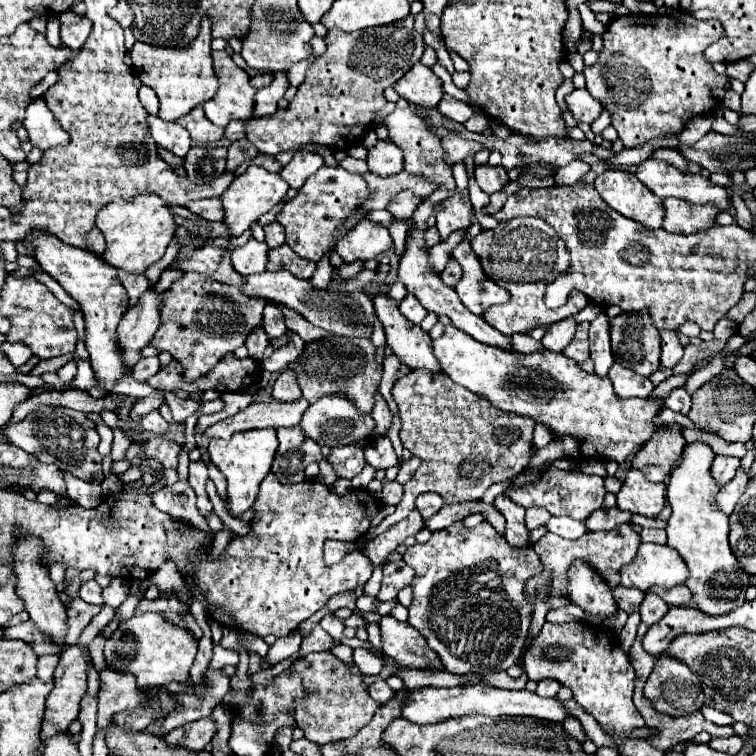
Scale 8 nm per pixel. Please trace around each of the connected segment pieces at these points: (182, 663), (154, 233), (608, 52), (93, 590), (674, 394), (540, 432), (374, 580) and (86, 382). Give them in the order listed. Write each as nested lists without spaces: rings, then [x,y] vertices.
[[[135,614],[131,620],[121,622],[113,636],[105,642],[105,658],[117,670],[127,670],[135,674],[137,686],[165,686],[173,680],[183,682],[189,678],[189,668],[197,654],[199,640],[193,636],[191,630],[185,630],[163,614]]]
[[[137,194],[133,200],[115,200],[107,204],[97,214],[97,228],[105,234],[107,250],[103,254],[105,262],[115,268],[123,268],[127,272],[145,272],[151,264],[159,262],[175,236],[175,212],[157,194]]]
[[[681,8],[667,10],[663,14],[627,14],[615,16],[603,34],[603,52],[593,66],[585,66],[583,74],[587,90],[611,112],[613,126],[619,132],[625,148],[651,142],[655,138],[679,136],[693,116],[703,116],[719,108],[719,100],[711,94],[715,88],[723,88],[727,78],[719,76],[713,66],[703,58],[703,50],[723,36],[723,26],[717,20],[697,20]]]
[[[89,580],[85,584],[81,584],[81,590],[79,590],[79,596],[89,602],[89,604],[103,604],[103,596],[101,596],[101,586],[95,582],[95,580]]]
[[[675,388],[675,390],[671,390],[671,394],[667,396],[665,406],[667,406],[669,410],[673,410],[673,412],[689,414],[689,410],[691,410],[691,396],[689,396],[683,388]]]
[[[535,426],[533,432],[533,448],[539,450],[543,446],[547,446],[551,442],[551,434],[547,434],[547,430],[543,430],[543,426]]]
[[[377,566],[377,568],[373,570],[373,576],[369,578],[369,582],[363,586],[365,594],[369,594],[369,596],[377,596],[377,592],[379,592],[379,584],[381,584],[381,576],[383,576],[383,572],[381,572],[381,568]]]
[[[75,358],[77,363],[77,376],[75,380],[71,382],[73,388],[79,388],[79,390],[87,390],[87,388],[93,388],[95,386],[95,376],[93,376],[93,370],[91,370],[91,364],[89,360],[81,360]]]

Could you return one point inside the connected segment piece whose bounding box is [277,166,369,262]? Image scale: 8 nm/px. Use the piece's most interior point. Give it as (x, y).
(331, 195)

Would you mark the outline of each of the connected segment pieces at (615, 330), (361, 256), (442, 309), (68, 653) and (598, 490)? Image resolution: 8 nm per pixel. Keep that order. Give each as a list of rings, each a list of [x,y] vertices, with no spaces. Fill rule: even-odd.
[[[623,312],[611,318],[611,350],[615,362],[641,376],[661,368],[661,336],[647,314]]]
[[[363,218],[347,236],[335,246],[341,258],[349,264],[353,260],[371,260],[393,246],[391,234],[383,224]]]
[[[407,218],[407,220],[403,220],[403,222],[405,222],[405,226],[407,226],[407,238],[405,238],[405,248],[407,248],[407,250],[405,250],[405,254],[403,254],[401,262],[399,262],[399,270],[397,270],[397,272],[399,272],[399,280],[405,284],[407,292],[415,294],[417,300],[419,300],[427,310],[433,310],[433,312],[439,314],[439,316],[441,316],[441,314],[449,316],[455,328],[463,330],[465,334],[473,336],[475,340],[485,342],[485,344],[491,344],[491,346],[505,346],[505,348],[511,348],[507,336],[499,334],[493,326],[487,326],[487,322],[483,322],[483,318],[471,314],[471,312],[463,306],[463,302],[459,300],[457,292],[455,292],[453,288],[445,286],[443,280],[441,280],[441,276],[429,268],[429,248],[427,248],[425,238],[423,238],[425,230],[421,230],[421,228],[415,224],[413,218]]]
[[[73,644],[67,646],[67,650],[63,650],[59,666],[55,670],[55,688],[51,690],[51,694],[47,696],[45,702],[45,720],[43,720],[43,732],[41,738],[51,738],[59,732],[65,732],[69,728],[69,724],[73,720],[77,720],[79,714],[79,702],[87,692],[87,660],[83,654],[83,646],[81,644]]]
[[[551,470],[551,474],[547,474],[547,482],[537,482],[535,486],[527,486],[527,490],[515,490],[515,494],[507,496],[525,508],[541,506],[553,516],[571,516],[575,520],[585,520],[593,510],[603,506],[605,494],[607,490],[601,476],[589,476],[579,470]]]

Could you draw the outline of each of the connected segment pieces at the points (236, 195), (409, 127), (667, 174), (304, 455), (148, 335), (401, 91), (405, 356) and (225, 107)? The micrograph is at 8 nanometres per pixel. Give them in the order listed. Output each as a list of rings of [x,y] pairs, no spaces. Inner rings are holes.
[[[251,164],[247,168],[247,172],[241,174],[241,176],[237,176],[231,182],[231,186],[225,190],[225,194],[221,196],[223,208],[225,208],[225,222],[229,226],[231,236],[243,234],[253,222],[259,220],[259,216],[263,216],[265,212],[269,212],[271,208],[275,208],[277,204],[281,204],[285,200],[287,190],[289,190],[289,184],[279,174],[267,172],[263,166]]]
[[[395,108],[393,114],[389,114],[383,122],[389,130],[391,142],[395,142],[403,150],[403,160],[405,160],[407,172],[417,174],[417,176],[437,184],[437,190],[455,190],[457,188],[451,170],[447,170],[447,166],[443,166],[443,162],[439,162],[439,158],[443,158],[443,154],[439,154],[439,138],[435,138],[427,130],[427,124],[415,112],[411,112],[411,108]]]
[[[651,158],[641,162],[637,178],[661,200],[671,196],[693,204],[713,204],[721,212],[733,210],[733,204],[727,198],[727,190],[723,186],[713,184],[701,174],[681,172],[679,168],[667,162],[655,162]]]
[[[289,426],[277,430],[279,448],[271,470],[277,474],[279,482],[295,484],[305,478],[305,468],[313,462],[321,462],[321,446],[303,434],[301,426]]]
[[[147,288],[145,294],[139,298],[139,302],[125,312],[123,320],[119,322],[119,346],[123,346],[123,358],[127,362],[127,372],[135,362],[141,358],[139,350],[149,344],[153,334],[159,328],[161,322],[161,304],[163,304],[163,292],[155,292],[153,288]]]
[[[417,62],[397,84],[395,90],[399,96],[407,98],[413,104],[421,104],[421,106],[437,106],[441,102],[441,80],[439,76],[427,68],[425,64]]]
[[[379,294],[375,298],[375,312],[383,322],[387,346],[401,364],[409,366],[411,370],[423,368],[433,374],[441,372],[439,360],[433,354],[433,340],[429,332],[417,324],[411,324],[403,314],[399,314],[399,308],[389,302],[387,294]]]
[[[213,50],[213,68],[219,78],[219,90],[203,104],[205,116],[223,128],[231,120],[251,118],[255,88],[249,84],[249,74],[241,70],[225,50]]]

